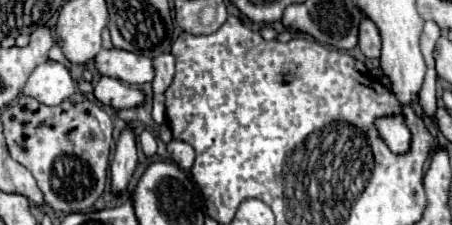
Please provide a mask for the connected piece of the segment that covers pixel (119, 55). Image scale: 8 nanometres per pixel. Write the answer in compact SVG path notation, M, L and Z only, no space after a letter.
M100 49L94 57L96 71L100 75L108 75L114 79L122 79L130 85L152 83L154 67L148 57L124 51L124 49Z

